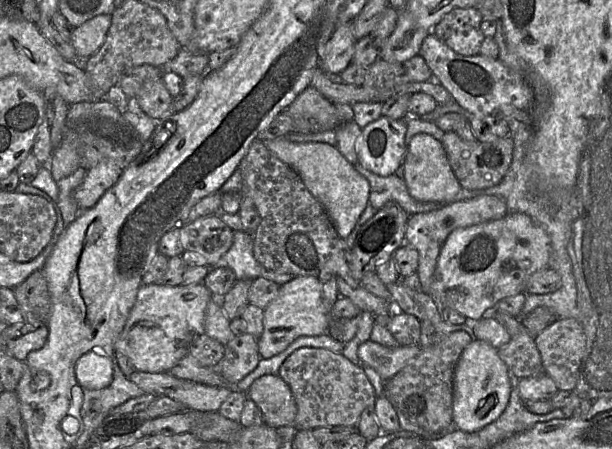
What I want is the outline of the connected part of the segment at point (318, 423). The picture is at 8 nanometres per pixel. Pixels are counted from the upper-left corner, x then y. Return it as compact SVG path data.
M299 348L282 363L278 376L289 386L297 407L293 426L296 430L312 430L326 426L357 426L359 418L368 406L377 399L374 387L361 366L348 360L342 353L333 353L322 348Z

